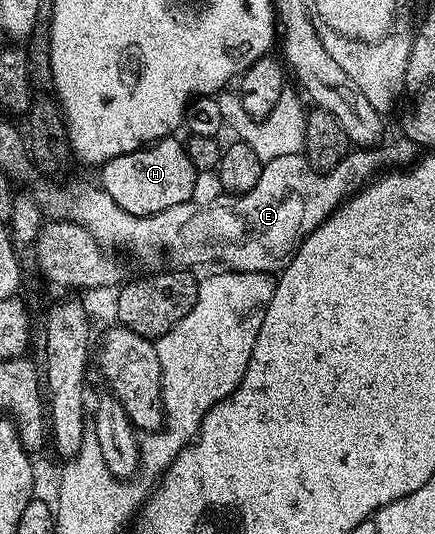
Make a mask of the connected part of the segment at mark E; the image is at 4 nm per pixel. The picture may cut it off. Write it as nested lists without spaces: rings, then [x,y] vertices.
[[[399,136],[396,142],[388,146],[376,145],[374,148],[351,148],[347,155],[332,170],[315,170],[302,153],[289,156],[277,156],[263,163],[261,180],[249,188],[244,194],[220,193],[220,198],[211,198],[208,202],[192,200],[185,204],[173,204],[173,208],[165,208],[165,212],[151,214],[148,218],[133,216],[125,212],[117,204],[113,204],[113,196],[98,185],[86,186],[83,182],[71,182],[68,186],[54,186],[51,182],[43,182],[33,192],[33,198],[39,209],[51,220],[75,222],[92,234],[99,245],[114,248],[116,251],[127,249],[139,258],[168,258],[175,268],[196,268],[202,262],[211,262],[216,258],[228,271],[241,273],[267,273],[274,275],[282,272],[295,255],[306,238],[321,225],[339,205],[352,198],[362,190],[372,178],[388,168],[407,168],[416,161],[417,147],[413,140]]]

